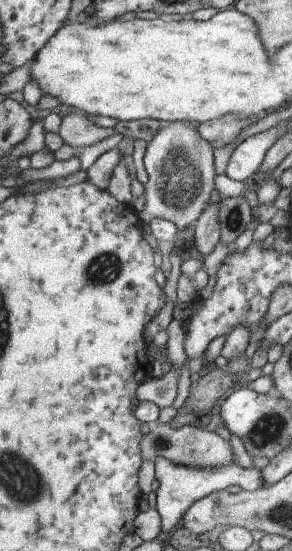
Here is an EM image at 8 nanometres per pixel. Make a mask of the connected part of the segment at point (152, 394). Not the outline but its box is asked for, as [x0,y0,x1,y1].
[134,366,178,410]

